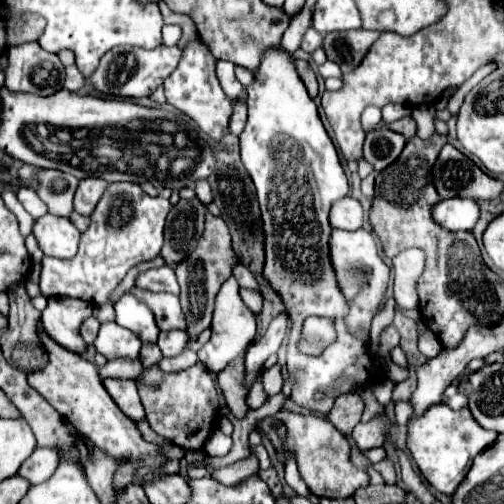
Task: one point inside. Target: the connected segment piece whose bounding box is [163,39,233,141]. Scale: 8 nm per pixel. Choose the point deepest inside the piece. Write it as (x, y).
(193, 88)

